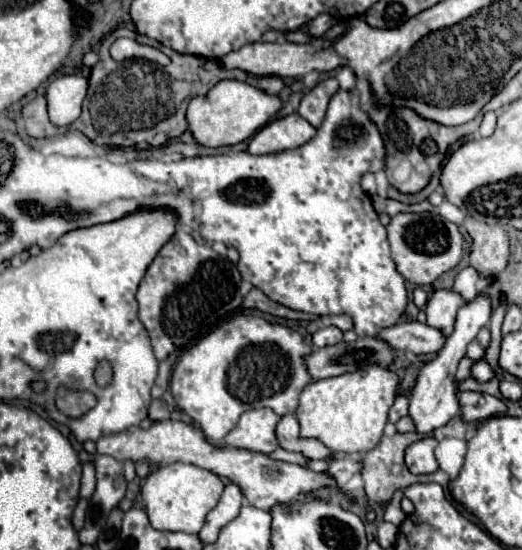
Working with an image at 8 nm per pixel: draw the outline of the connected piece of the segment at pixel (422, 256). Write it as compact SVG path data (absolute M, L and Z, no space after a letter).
M399 213L387 225L391 257L397 271L415 285L429 285L445 271L453 269L463 257L465 237L459 227L437 213Z

